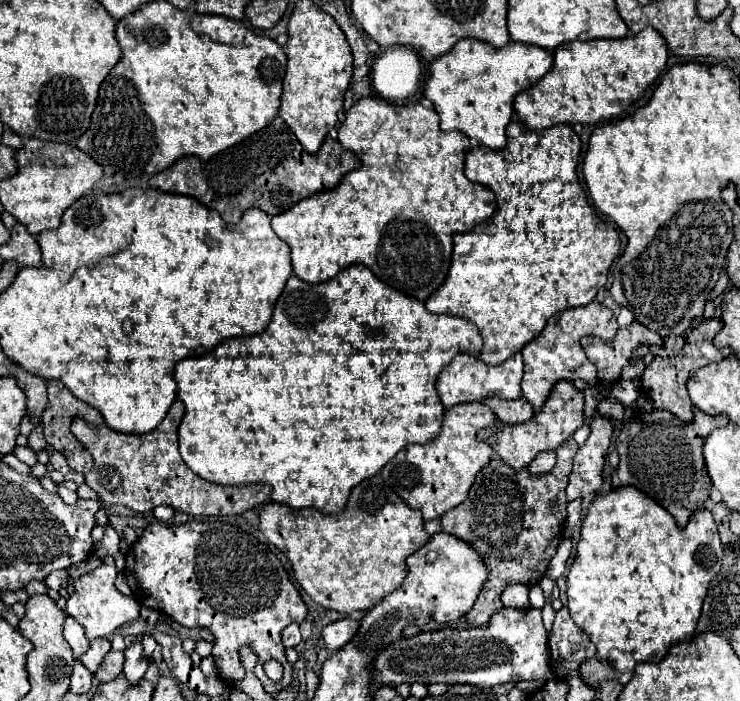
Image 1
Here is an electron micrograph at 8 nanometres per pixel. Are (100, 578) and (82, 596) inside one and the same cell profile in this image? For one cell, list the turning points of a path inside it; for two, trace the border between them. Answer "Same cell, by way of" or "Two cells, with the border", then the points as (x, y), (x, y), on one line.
Same cell, by way of (94, 591)

